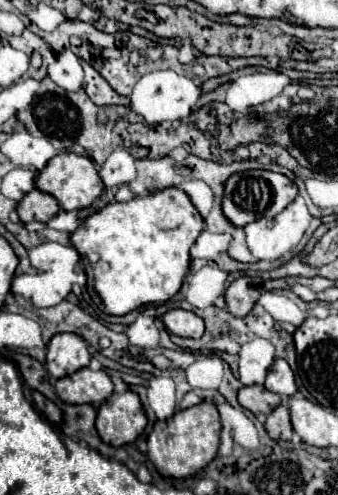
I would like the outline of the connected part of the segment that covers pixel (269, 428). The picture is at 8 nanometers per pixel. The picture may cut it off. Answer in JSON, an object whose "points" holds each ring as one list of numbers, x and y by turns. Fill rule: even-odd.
{"points":[[276,406,264,422,264,428,268,436,276,442,288,442,292,438,292,424,290,424,290,412,286,406]]}

